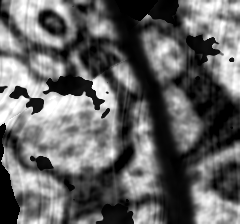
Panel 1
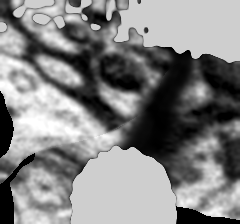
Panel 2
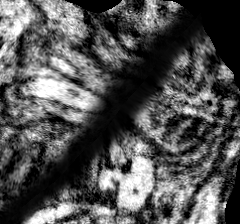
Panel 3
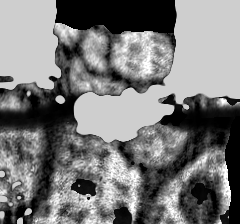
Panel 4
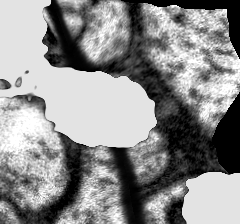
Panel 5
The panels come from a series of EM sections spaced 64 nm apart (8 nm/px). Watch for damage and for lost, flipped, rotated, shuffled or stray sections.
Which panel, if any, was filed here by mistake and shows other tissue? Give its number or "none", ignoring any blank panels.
3

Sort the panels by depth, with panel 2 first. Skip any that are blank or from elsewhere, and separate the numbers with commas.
2, 5, 1, 4

